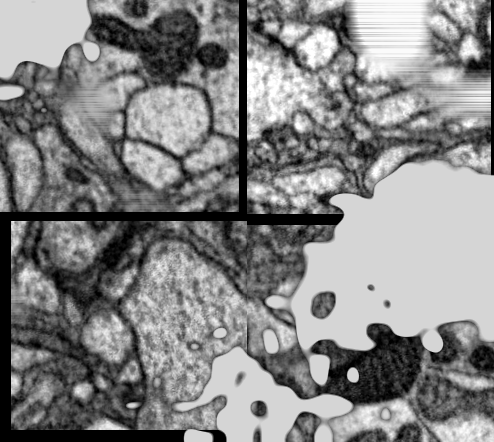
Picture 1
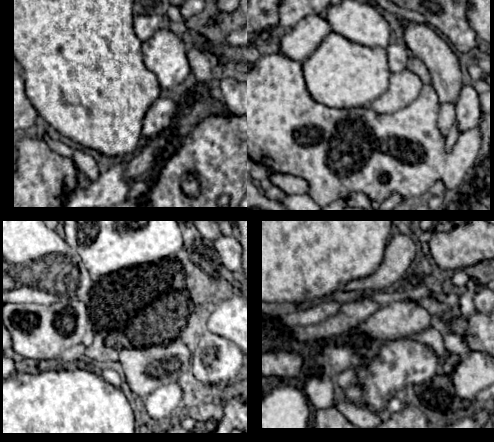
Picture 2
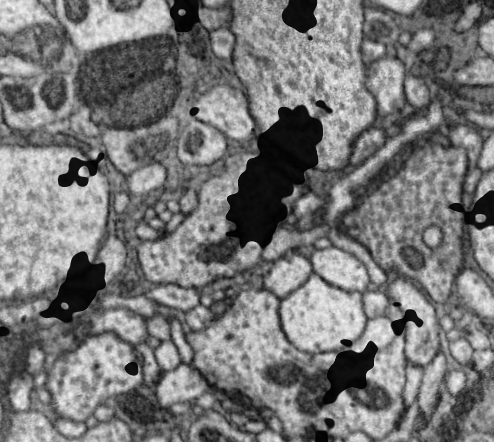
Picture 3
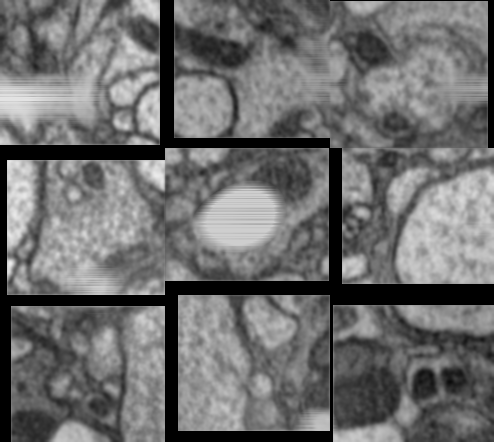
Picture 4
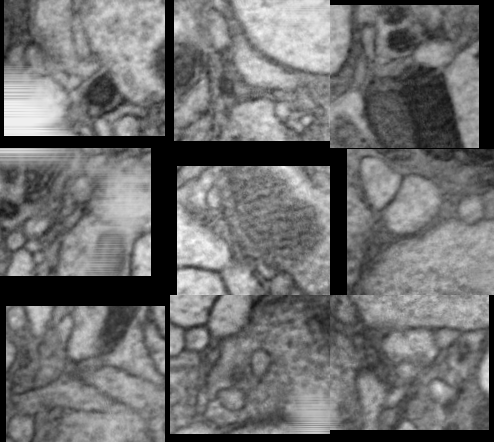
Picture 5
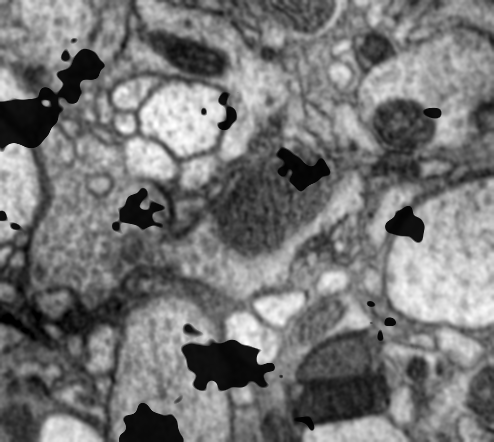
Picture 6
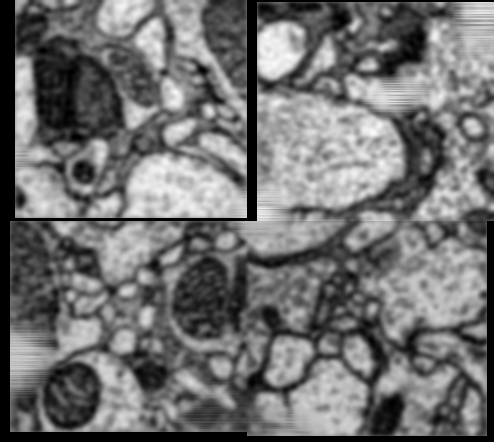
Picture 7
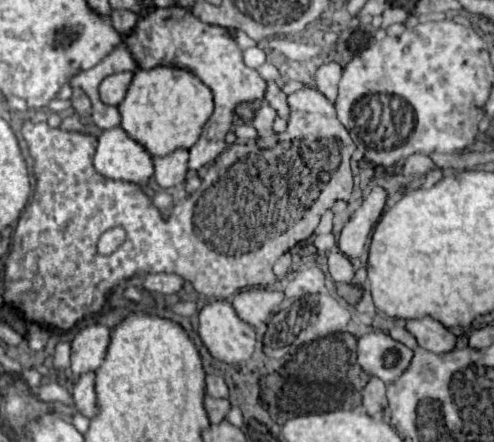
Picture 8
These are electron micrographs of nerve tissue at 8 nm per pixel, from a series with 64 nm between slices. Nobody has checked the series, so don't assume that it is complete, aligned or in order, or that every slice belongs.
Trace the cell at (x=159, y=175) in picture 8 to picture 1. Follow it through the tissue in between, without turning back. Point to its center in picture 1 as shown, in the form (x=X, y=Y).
(x=220, y=150)

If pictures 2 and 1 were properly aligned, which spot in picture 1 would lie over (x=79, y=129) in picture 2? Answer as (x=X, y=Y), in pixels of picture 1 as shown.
(x=207, y=279)

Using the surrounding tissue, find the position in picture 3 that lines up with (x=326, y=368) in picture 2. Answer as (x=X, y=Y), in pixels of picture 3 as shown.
(x=30, y=368)

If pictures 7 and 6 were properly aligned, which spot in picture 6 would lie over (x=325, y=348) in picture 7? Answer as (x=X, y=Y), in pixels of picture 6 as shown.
(x=129, y=126)

